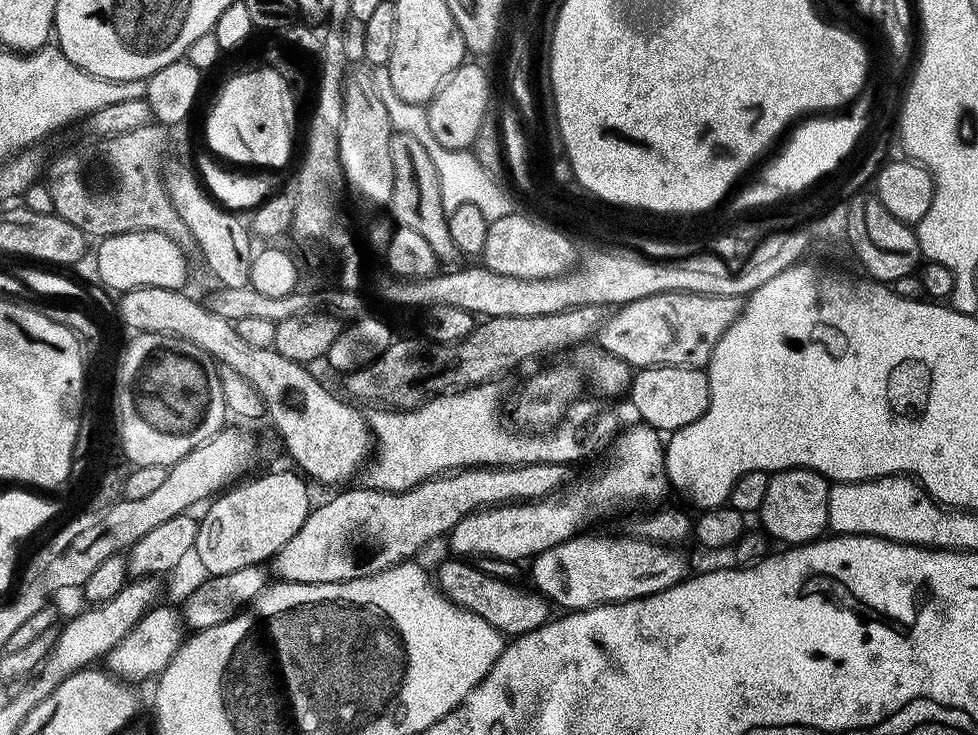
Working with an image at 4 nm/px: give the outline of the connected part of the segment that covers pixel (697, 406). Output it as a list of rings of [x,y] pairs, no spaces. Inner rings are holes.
[[[660,365],[639,369],[629,385],[628,398],[645,423],[662,432],[673,432],[696,421],[708,408],[709,384],[703,369]]]

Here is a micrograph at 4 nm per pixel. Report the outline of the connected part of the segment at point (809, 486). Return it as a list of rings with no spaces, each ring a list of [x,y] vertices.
[[[787,468],[768,477],[766,494],[758,513],[759,527],[782,544],[795,546],[819,539],[829,531],[828,490],[830,481],[809,468]]]

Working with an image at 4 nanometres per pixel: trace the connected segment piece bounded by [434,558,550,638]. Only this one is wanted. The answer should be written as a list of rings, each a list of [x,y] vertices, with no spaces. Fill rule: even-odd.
[[[448,558],[448,561],[434,572],[434,583],[442,595],[460,608],[478,614],[478,618],[486,618],[490,626],[494,626],[508,638],[515,638],[548,623],[550,619],[550,601],[536,590],[527,592],[519,588],[512,580],[494,578],[486,574],[475,563],[464,558]]]

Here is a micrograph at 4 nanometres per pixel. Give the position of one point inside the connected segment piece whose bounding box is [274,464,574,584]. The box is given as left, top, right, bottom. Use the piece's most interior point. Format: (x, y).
(360, 532)

